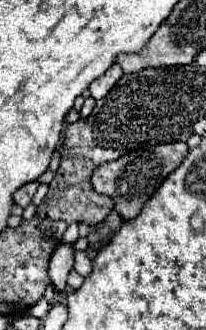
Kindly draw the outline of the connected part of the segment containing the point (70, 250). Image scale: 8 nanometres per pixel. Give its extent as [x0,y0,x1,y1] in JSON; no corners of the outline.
[49,244,75,292]

